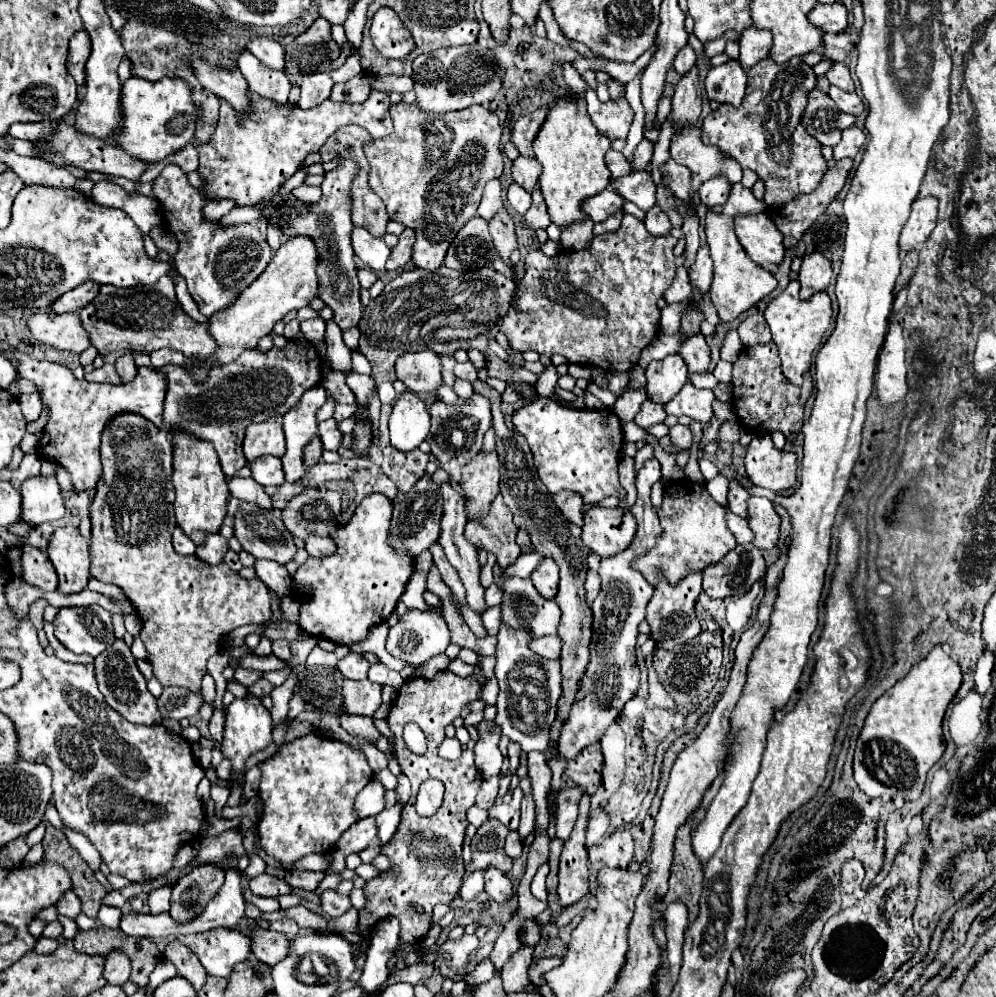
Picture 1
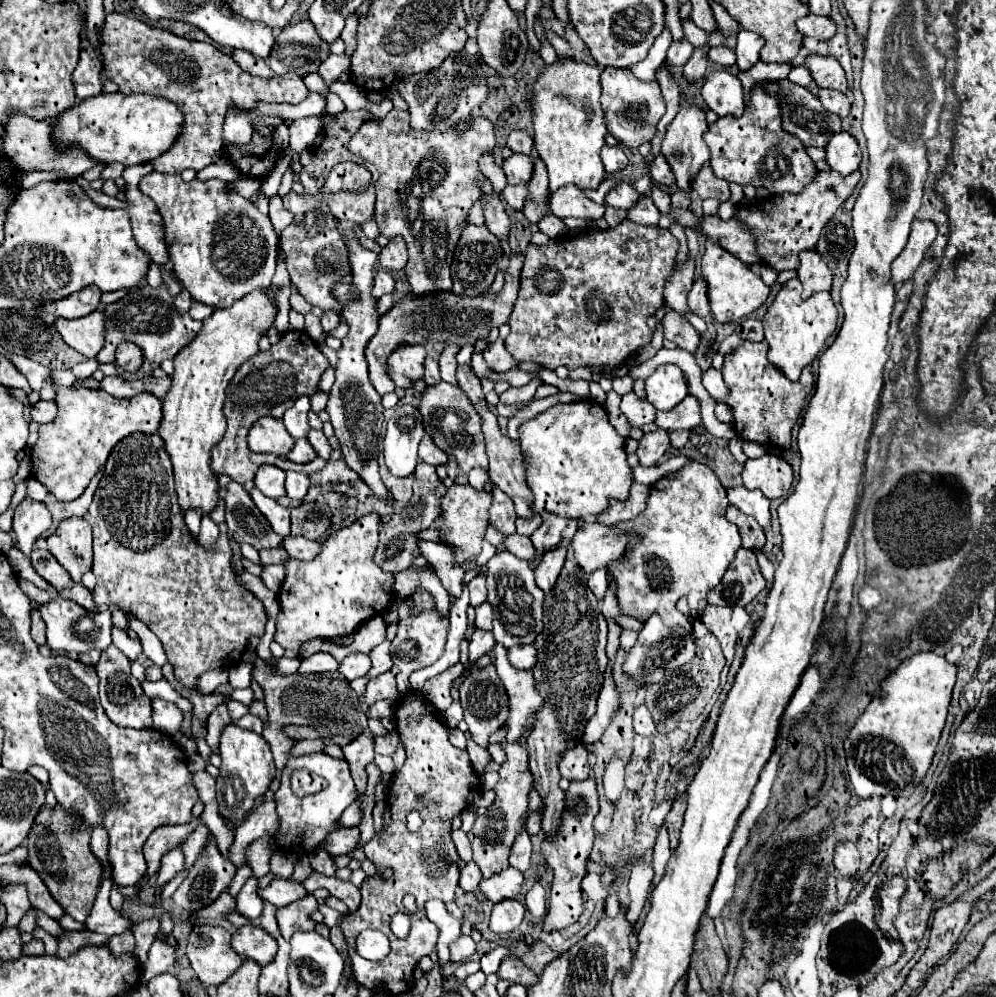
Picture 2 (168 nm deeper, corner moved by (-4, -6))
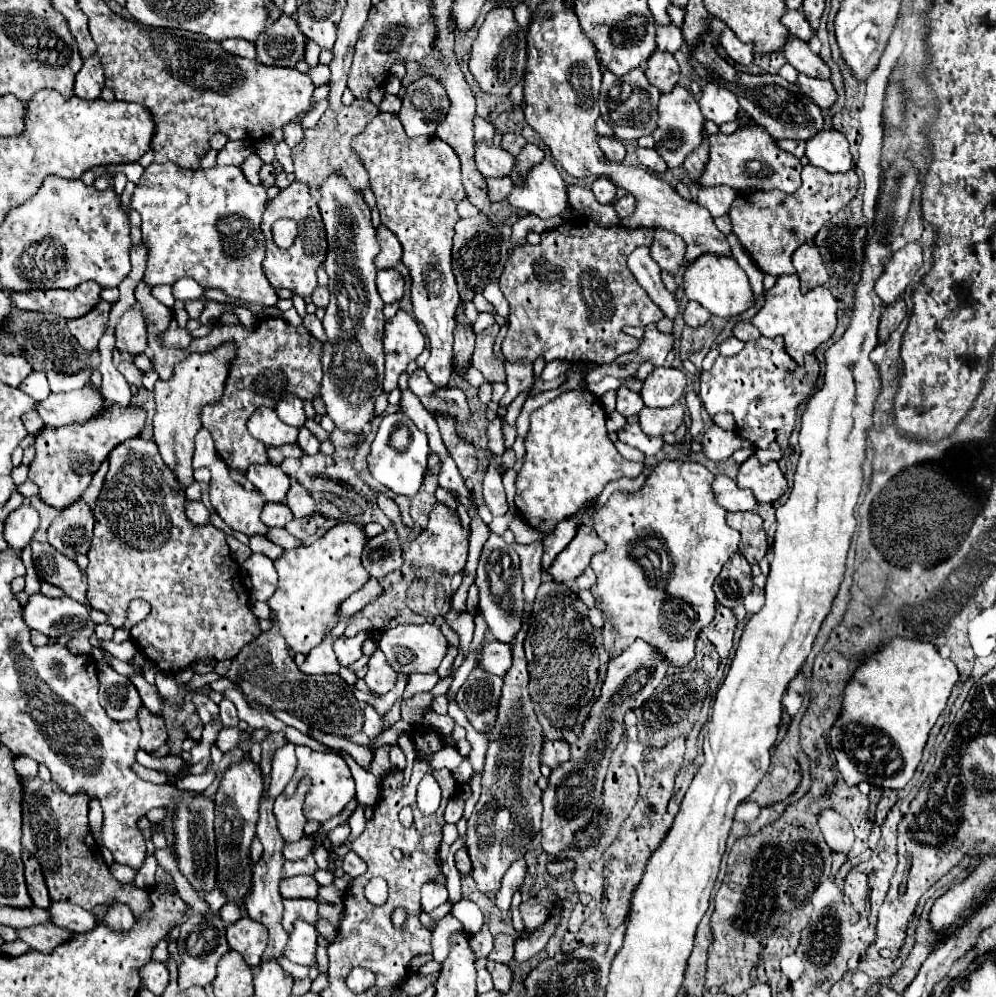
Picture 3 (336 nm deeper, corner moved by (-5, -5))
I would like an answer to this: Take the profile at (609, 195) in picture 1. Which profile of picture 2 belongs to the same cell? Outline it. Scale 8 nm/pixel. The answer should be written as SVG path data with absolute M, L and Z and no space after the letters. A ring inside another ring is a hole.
M566 184L560 186L560 190L550 192L548 196L548 212L558 218L584 218L584 220L598 220L604 216L606 204L594 204L588 200L580 188Z

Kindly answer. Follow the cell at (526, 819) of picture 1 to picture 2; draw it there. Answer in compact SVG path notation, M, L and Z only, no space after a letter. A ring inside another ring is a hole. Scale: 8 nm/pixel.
M496 644L494 652L496 652L498 676L504 682L504 688L506 688L508 698L510 698L506 738L510 742L516 742L516 738L520 738L526 722L536 720L532 714L540 710L540 706L544 704L544 698L540 698L540 694L536 694L530 670L516 670L514 666L510 666L504 646Z

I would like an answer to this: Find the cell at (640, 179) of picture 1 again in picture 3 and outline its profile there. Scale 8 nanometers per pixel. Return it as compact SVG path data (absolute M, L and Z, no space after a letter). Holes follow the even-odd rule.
M605 177L603 179L597 179L593 183L591 191L593 191L593 195L595 195L595 199L599 203L613 203L617 199L617 185L613 181L605 179Z

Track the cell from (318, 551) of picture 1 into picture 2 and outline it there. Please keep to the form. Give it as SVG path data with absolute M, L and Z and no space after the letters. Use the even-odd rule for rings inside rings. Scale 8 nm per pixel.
M288 536L282 540L282 546L284 550L292 556L292 558L298 558L298 560L312 560L322 544L320 542L314 542L314 540L306 540L306 538L294 538L294 536Z

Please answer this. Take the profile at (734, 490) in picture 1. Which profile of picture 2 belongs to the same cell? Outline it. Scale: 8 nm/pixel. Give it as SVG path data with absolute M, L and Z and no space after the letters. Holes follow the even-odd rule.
M728 506L726 518L728 518L728 522L732 522L732 524L738 526L740 536L742 536L742 540L744 540L744 548L762 550L762 546L764 546L764 542L766 542L766 536L764 536L764 530L758 526L758 522L756 522L752 516L742 514L742 512L736 510L734 506Z

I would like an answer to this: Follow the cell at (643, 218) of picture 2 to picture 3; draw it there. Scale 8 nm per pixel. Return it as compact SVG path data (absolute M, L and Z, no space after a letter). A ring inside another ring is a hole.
M625 195L621 197L617 203L615 203L615 209L617 209L617 215L623 219L623 217L631 217L635 213L635 197L633 195Z

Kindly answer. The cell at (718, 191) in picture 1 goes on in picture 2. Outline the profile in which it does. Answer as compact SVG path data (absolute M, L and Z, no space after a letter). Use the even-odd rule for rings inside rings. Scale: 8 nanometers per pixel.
M704 162L702 168L698 170L698 174L694 176L692 190L696 190L702 200L706 200L706 198L718 198L720 202L726 202L730 198L728 182L724 182L720 178L716 180L716 176L712 174L710 162Z

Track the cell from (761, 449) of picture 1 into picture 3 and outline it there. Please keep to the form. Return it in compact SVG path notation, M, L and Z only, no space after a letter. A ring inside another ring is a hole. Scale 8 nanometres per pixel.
M751 455L739 467L737 485L741 489L751 489L759 503L777 501L781 495L787 493L787 479L775 461L759 463L755 455Z

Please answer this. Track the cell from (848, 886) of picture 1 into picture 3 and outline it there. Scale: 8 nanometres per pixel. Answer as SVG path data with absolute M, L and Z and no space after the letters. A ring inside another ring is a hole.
M821 811L819 815L819 827L821 827L821 833L827 841L827 845L833 849L833 851L841 851L841 853L849 853L853 843L855 843L855 835L853 835L853 829L849 825L849 821L839 815L837 811Z

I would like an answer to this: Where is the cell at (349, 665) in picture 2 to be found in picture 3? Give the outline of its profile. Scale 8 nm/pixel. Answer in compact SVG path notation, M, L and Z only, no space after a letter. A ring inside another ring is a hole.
M361 631L355 635L355 637L341 637L341 639L337 639L335 641L335 653L337 653L337 659L339 659L339 663L341 665L345 665L345 667L349 667L349 665L353 665L355 661L359 661L361 657L363 657L363 651L361 651L361 647L363 647L363 643L365 643L365 639L369 637L370 631Z

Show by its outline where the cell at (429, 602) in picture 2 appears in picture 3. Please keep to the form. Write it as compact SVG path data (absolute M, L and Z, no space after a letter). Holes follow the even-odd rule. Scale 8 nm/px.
M437 501L429 515L427 527L405 551L405 563L399 573L393 571L389 577L381 579L383 595L371 601L361 613L353 617L345 636L354 637L363 629L385 631L399 623L425 623L431 617L443 617L443 613L451 609L451 579L455 573L463 571L467 563L467 551L469 535L461 523L461 517L455 509Z

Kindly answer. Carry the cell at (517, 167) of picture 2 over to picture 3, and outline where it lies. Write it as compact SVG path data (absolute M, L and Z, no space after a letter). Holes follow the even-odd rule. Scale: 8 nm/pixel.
M485 143L477 145L475 161L477 161L477 169L485 177L509 177L515 165L515 157L511 153L505 153L505 149L495 145L489 147Z

